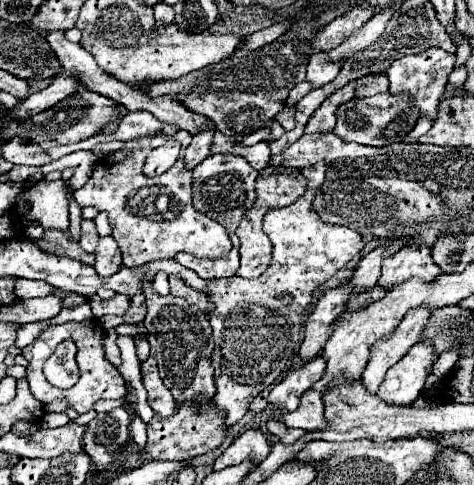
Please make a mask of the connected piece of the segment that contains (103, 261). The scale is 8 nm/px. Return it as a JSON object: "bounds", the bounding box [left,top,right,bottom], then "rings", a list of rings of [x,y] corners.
{"bounds":[94,237,122,277],"rings":[[[102,237],[96,251],[96,263],[94,269],[102,277],[112,276],[122,267],[122,255],[112,237]]]}

